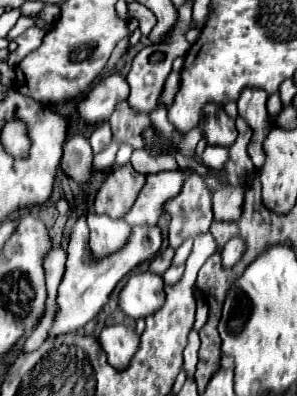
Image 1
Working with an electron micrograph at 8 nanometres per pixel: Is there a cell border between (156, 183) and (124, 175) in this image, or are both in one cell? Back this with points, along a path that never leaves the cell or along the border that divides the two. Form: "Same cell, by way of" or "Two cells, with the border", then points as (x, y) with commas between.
Two cells, with the border (122, 219), (133, 207), (138, 193), (143, 189), (146, 175)

